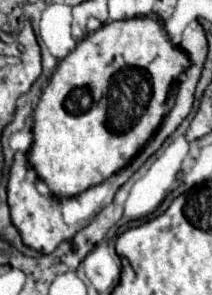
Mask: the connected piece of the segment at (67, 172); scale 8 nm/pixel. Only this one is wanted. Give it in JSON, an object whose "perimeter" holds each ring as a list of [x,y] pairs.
{"perimeter":[[[150,17],[110,21],[96,33],[82,39],[76,49],[58,63],[52,81],[42,91],[42,97],[34,109],[28,163],[48,185],[50,193],[54,197],[72,197],[124,169],[160,125],[166,115],[164,103],[168,99],[168,91],[186,67],[188,55],[174,47],[162,29],[162,23]]]}

